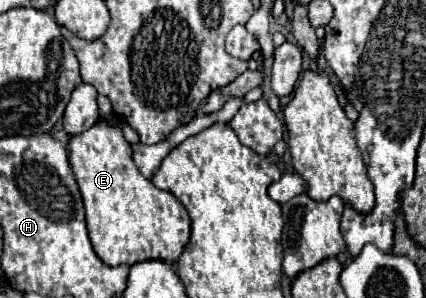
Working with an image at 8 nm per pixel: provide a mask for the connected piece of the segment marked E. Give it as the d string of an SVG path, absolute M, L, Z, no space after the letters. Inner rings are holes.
M95 122L87 132L69 138L69 154L83 196L87 230L95 254L113 268L145 260L177 264L191 236L191 218L171 192L155 188L137 170L131 160L131 146L121 130L105 122Z

